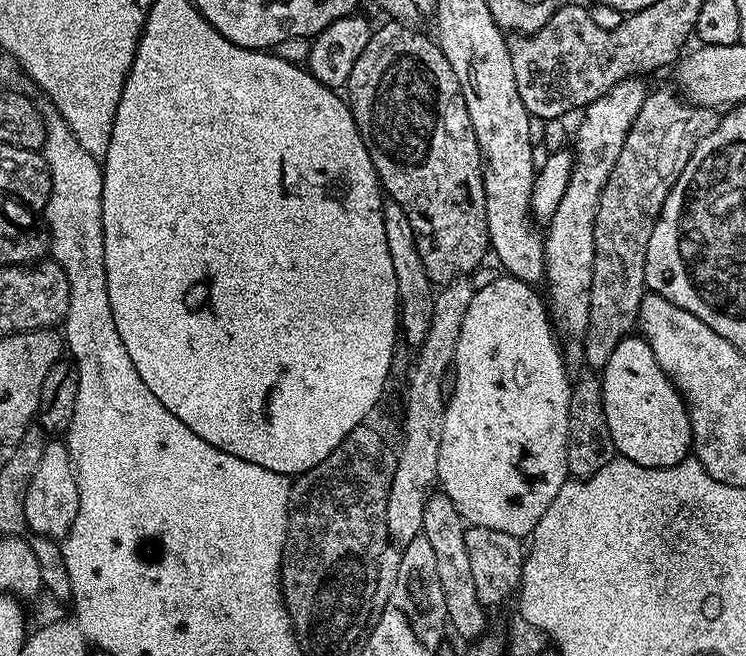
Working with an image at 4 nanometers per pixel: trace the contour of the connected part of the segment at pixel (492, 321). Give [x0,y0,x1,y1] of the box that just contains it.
[438,274,570,538]

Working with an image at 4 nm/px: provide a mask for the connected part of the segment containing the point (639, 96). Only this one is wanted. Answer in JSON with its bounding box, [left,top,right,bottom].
[543,79,646,337]

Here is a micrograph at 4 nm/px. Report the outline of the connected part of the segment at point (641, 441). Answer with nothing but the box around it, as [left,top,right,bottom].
[600,334,692,468]

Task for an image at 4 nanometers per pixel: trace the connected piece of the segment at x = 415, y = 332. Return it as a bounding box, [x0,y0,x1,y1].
[383,202,434,350]

